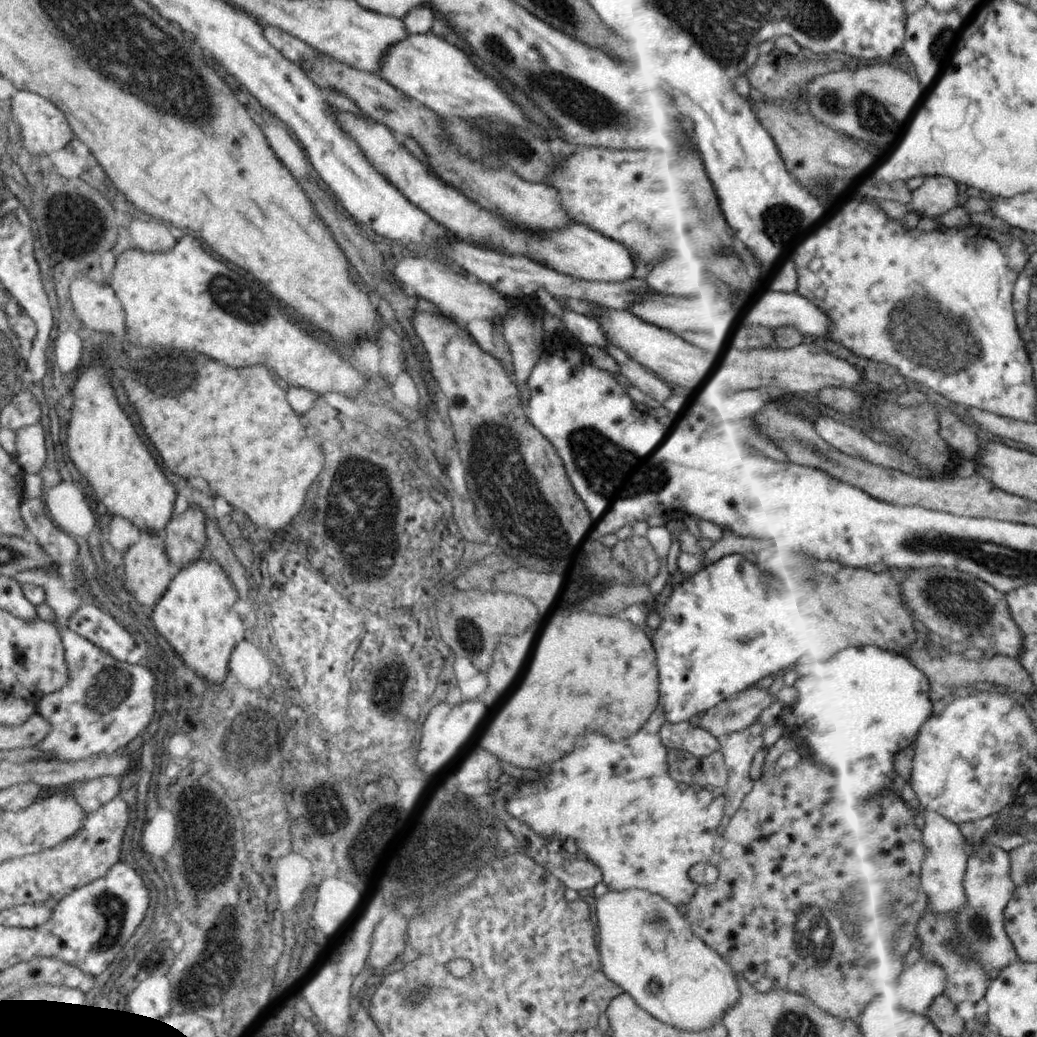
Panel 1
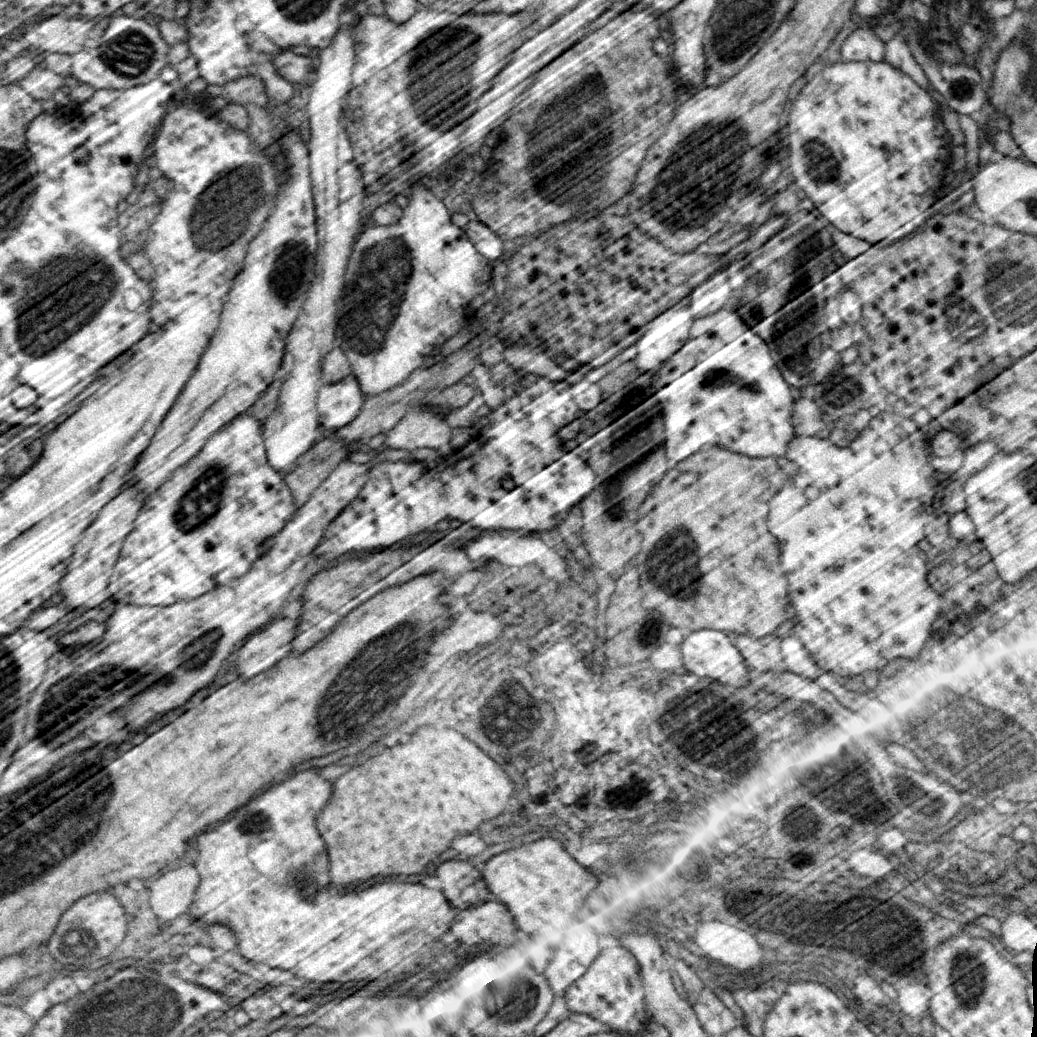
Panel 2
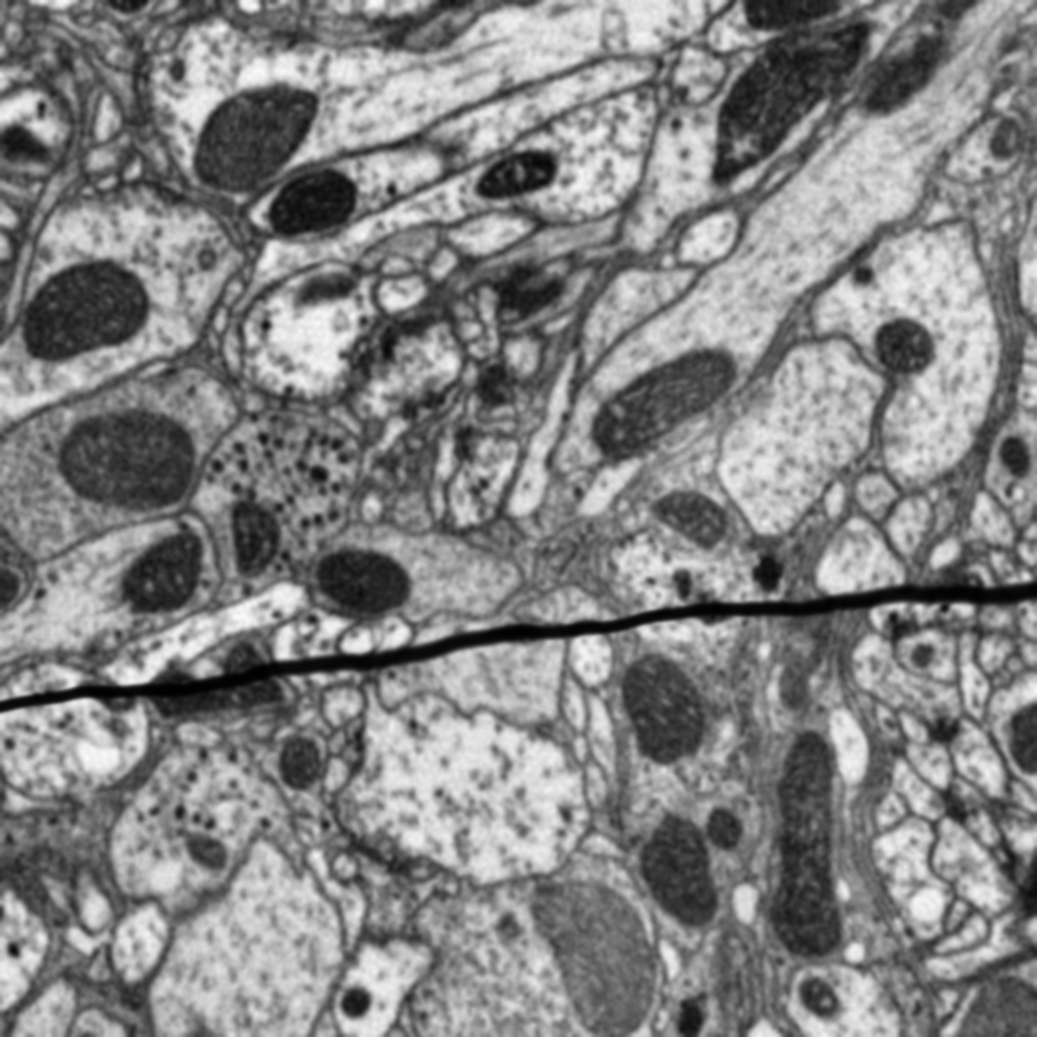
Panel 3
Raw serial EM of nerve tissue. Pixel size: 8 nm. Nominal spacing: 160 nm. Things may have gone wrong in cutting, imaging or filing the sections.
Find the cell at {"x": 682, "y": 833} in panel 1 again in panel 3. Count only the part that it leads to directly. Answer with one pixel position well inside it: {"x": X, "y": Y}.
{"x": 490, "y": 803}

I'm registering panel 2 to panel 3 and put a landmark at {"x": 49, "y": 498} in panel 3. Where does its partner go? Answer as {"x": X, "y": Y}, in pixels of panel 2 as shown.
{"x": 626, "y": 81}

